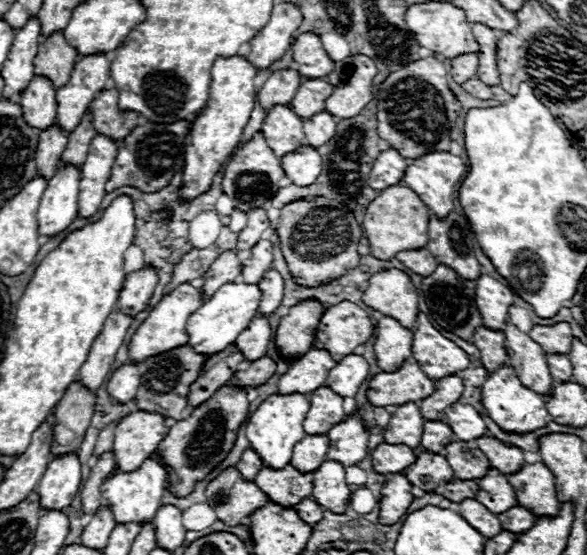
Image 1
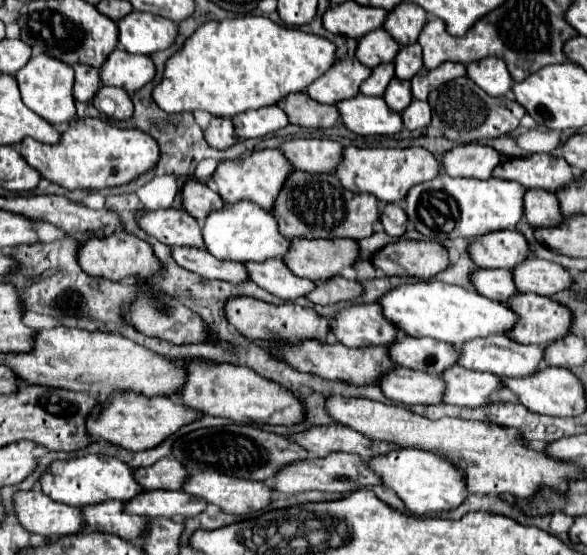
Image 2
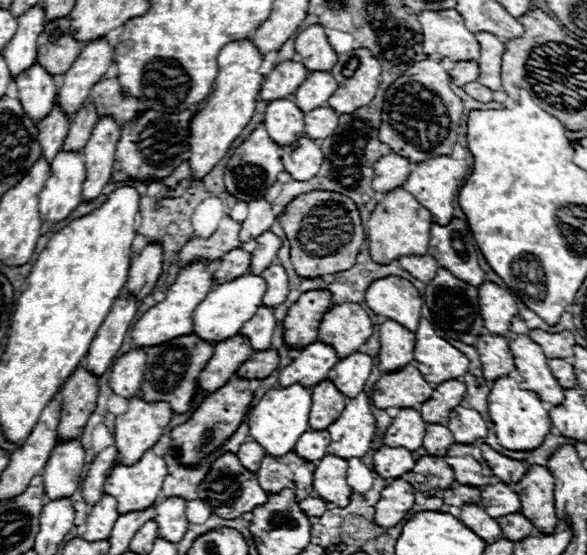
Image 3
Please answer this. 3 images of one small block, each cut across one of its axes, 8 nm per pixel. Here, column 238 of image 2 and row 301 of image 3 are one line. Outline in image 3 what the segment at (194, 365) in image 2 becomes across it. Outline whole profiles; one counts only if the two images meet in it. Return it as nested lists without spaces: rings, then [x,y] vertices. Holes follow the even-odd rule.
[[[386,276],[382,280],[376,280],[368,288],[366,304],[374,314],[386,316],[402,324],[410,332],[416,332],[424,300],[408,280],[398,276]]]

